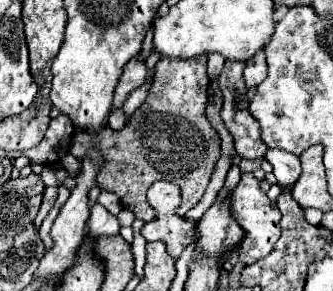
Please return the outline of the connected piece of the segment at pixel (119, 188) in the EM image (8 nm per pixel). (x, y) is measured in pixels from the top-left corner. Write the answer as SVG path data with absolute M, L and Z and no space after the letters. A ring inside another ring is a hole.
M206 55L192 59L162 57L156 63L154 83L146 101L134 111L126 127L120 131L104 129L98 135L98 147L106 159L106 167L98 175L98 187L102 191L116 193L122 207L130 209L142 221L150 221L154 217L154 209L150 203L146 203L146 191L150 189L150 183L164 179L180 187L182 203L176 211L180 217L202 199L210 183L212 171L222 151L220 137L206 117L208 83ZM112 133L116 133L118 139L112 139ZM160 155L162 161L154 163L154 159Z

